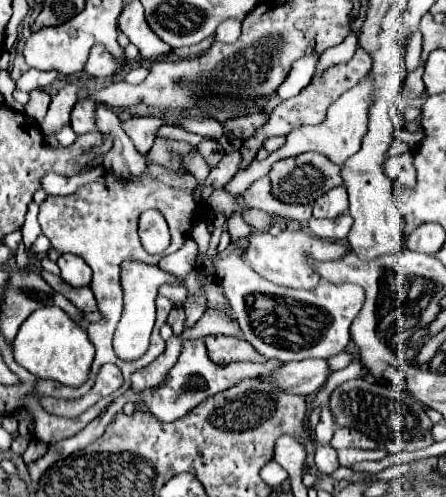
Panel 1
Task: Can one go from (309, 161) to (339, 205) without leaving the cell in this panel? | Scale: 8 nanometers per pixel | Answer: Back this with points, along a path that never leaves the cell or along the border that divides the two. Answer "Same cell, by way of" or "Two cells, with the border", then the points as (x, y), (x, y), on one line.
Two cells, with the border (312, 204), (318, 198), (320, 198), (320, 196), (326, 194), (328, 190), (343, 185)

